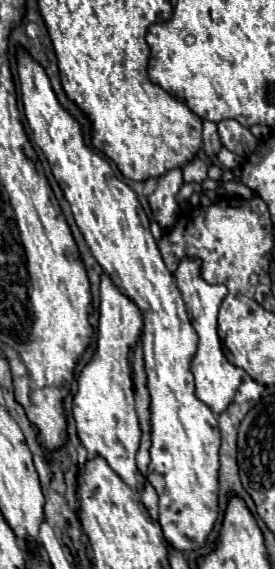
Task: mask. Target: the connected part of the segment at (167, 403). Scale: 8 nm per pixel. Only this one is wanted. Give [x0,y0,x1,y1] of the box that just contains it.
[17,46,219,550]

